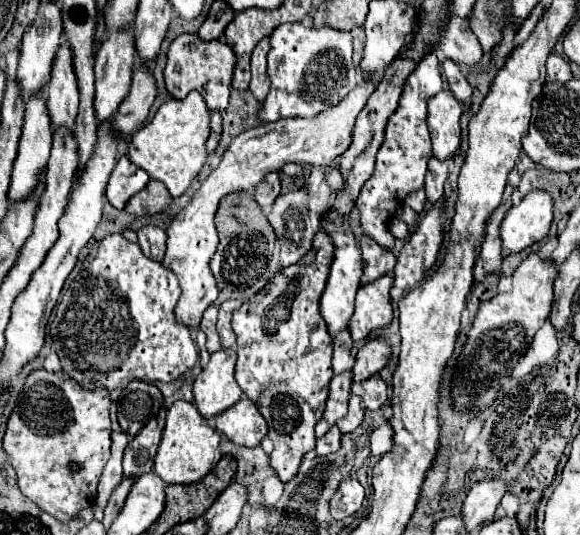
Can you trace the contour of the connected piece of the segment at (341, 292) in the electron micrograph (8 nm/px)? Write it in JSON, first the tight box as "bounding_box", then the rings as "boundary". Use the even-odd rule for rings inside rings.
{"bounding_box":[320,212,362,338],"boundary":[[[326,212],[322,214],[322,226],[328,230],[336,250],[334,250],[334,260],[330,266],[330,276],[326,282],[326,290],[320,300],[320,314],[328,326],[328,334],[336,338],[342,330],[348,328],[348,322],[354,314],[354,298],[360,288],[360,276],[362,276],[362,254],[358,250],[358,244],[354,240],[354,234],[348,226],[346,216],[338,216],[336,212]]]}

